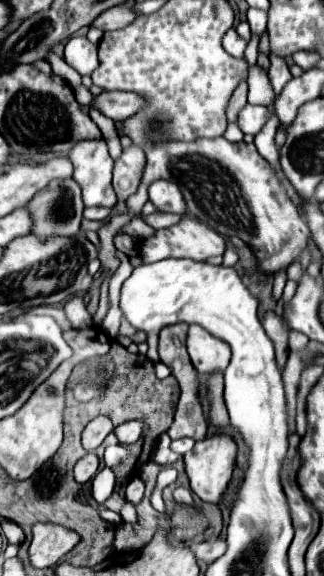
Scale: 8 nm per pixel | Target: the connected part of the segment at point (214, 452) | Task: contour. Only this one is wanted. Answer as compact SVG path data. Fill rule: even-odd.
M218 433L212 437L206 437L202 441L196 441L194 449L190 449L184 455L184 465L186 465L186 475L190 479L190 489L206 503L218 503L220 497L224 495L230 479L232 479L232 471L236 465L236 441L226 435L226 433Z

